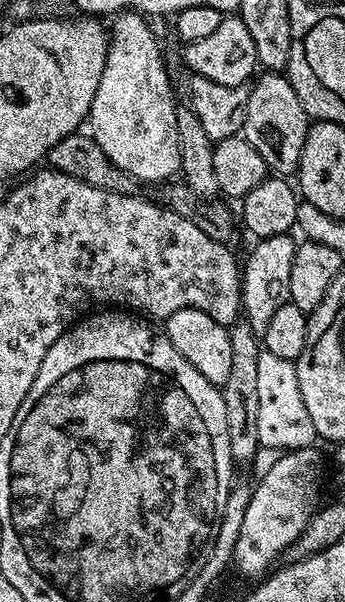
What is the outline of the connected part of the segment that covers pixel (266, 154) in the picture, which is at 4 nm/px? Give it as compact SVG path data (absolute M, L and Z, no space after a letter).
M263 71L254 78L247 95L241 133L255 148L257 155L261 155L272 174L291 175L298 170L308 124L309 118L301 107L301 99L297 99L297 91L293 91L290 81L282 72Z

